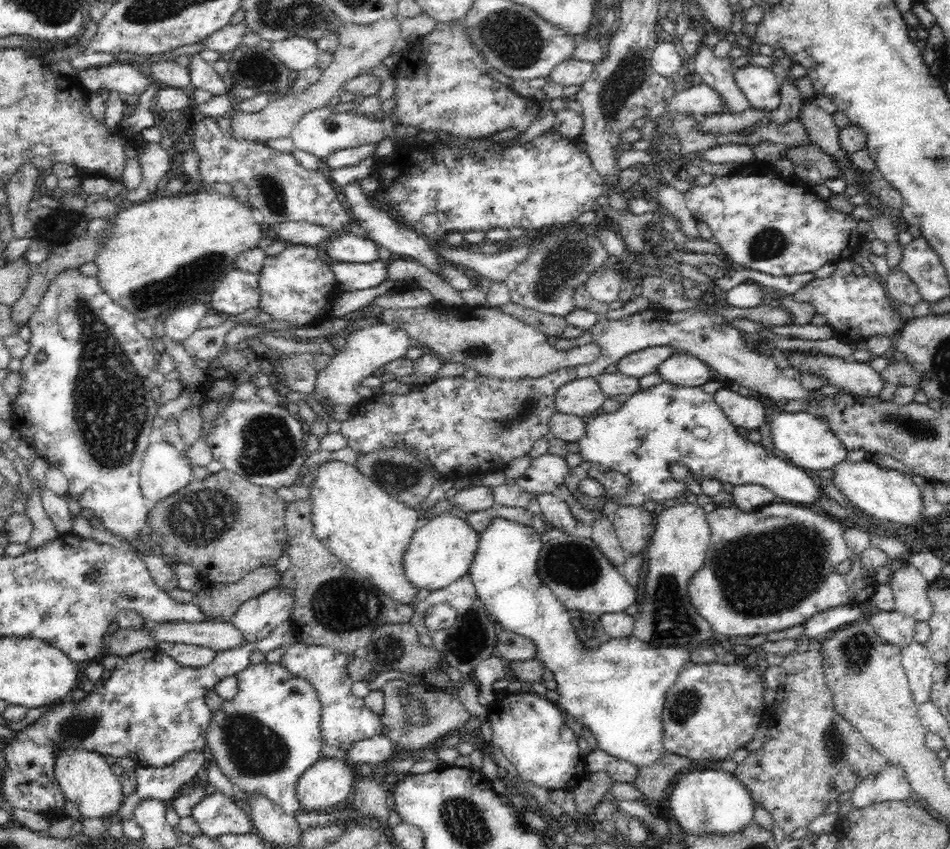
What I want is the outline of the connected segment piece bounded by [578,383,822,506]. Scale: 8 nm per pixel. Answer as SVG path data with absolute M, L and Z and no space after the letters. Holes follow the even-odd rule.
M658 384L648 389L630 395L621 408L612 414L597 413L586 422L586 433L579 439L580 457L583 461L596 462L614 468L626 475L629 483L627 493L618 498L621 505L642 505L646 500L654 500L663 504L668 498L678 498L687 489L685 482L678 482L670 475L670 466L674 462L688 466L698 483L705 476L718 479L721 484L730 482L733 486L743 484L760 484L770 489L774 496L780 496L782 502L796 502L796 504L812 504L822 498L822 488L810 478L803 468L794 466L776 458L774 454L762 446L742 438L736 431L736 426L728 421L720 406L714 401L712 394L704 392L701 387L685 388L672 384ZM694 428L706 428L706 438L696 438Z

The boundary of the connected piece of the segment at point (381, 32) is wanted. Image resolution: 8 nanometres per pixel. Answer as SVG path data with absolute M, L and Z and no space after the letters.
M399 15L388 20L378 20L374 24L345 24L340 28L339 46L332 61L323 71L322 76L308 88L299 93L288 93L271 100L268 105L254 113L233 111L228 113L231 124L231 137L236 140L257 141L264 143L276 138L289 138L293 126L304 116L304 113L326 106L334 96L342 91L347 80L370 73L374 66L378 66L383 59L391 55L396 41L401 38L398 21Z

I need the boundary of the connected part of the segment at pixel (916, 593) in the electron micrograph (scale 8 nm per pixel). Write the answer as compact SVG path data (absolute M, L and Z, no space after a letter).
M904 561L894 567L888 582L894 593L895 611L911 616L916 621L928 621L933 606L928 598L928 581L920 571Z

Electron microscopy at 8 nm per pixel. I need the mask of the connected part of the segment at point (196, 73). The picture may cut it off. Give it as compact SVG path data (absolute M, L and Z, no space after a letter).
M200 53L190 56L190 64L187 68L191 86L194 88L202 88L213 96L230 94L230 89L226 88L226 84L222 81L222 76L214 71L212 63L205 62L201 58Z

